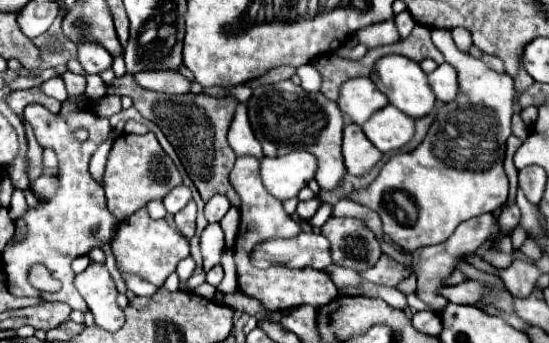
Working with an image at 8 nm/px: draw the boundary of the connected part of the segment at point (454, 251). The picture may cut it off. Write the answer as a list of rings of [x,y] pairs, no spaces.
[[[484,214],[484,216],[478,216],[478,218],[470,218],[466,222],[462,222],[456,232],[442,244],[436,244],[436,246],[426,246],[426,248],[418,248],[414,252],[410,252],[412,256],[412,266],[410,266],[410,272],[416,276],[416,296],[428,304],[430,308],[434,308],[438,314],[442,314],[442,310],[446,310],[448,306],[448,300],[440,294],[440,290],[446,286],[444,280],[450,278],[450,274],[454,272],[454,262],[458,262],[464,254],[470,254],[474,252],[494,230],[498,230],[498,224],[496,220],[492,218],[492,214]]]

